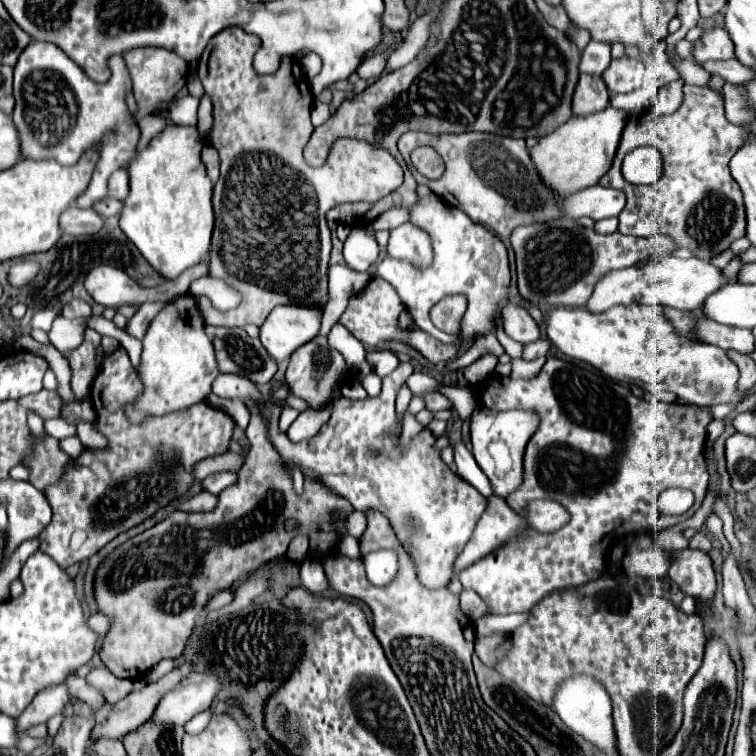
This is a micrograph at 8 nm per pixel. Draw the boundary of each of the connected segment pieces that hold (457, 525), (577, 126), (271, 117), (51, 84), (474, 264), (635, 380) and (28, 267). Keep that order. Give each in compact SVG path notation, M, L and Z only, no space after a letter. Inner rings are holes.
M400 362L394 372L383 378L382 394L366 400L334 400L328 424L324 424L310 442L298 444L290 442L276 426L282 408L268 402L268 398L250 380L244 380L244 376L218 374L212 392L220 398L244 398L246 402L254 400L266 404L266 416L270 420L268 438L288 468L298 462L304 476L322 480L332 492L344 496L354 510L380 510L392 524L392 530L410 560L416 564L418 580L426 588L436 590L446 588L454 578L454 560L470 540L488 500L444 464L440 450L434 448L436 436L428 428L418 432L408 446L400 444L398 428L402 428L402 420L396 414L395 401L412 372L414 366L410 362Z
M608 106L606 110L584 118L570 118L552 134L540 138L538 144L530 148L530 156L544 184L548 184L548 188L556 188L560 196L568 196L598 184L598 180L608 172L612 164L620 142L620 132L626 126L626 116L628 114L624 110Z
M232 26L218 32L208 42L198 64L198 78L214 104L214 128L208 142L220 152L220 178L214 184L212 196L216 224L208 276L224 280L242 296L242 304L232 312L216 312L206 296L196 298L204 322L214 326L262 326L272 308L282 304L318 304L324 308L328 302L328 258L332 250L324 214L344 202L376 202L394 192L404 178L402 168L388 152L356 139L337 140L330 150L328 162L322 168L310 168L302 158L302 148L314 132L310 122L314 104L310 84L302 76L300 64L290 56L282 58L278 72L266 76L256 74L252 58L258 48L260 38L256 34Z
M32 40L14 66L16 108L12 112L12 120L20 136L22 158L50 158L58 164L72 166L88 148L100 146L102 158L96 162L88 188L76 198L78 208L90 208L94 202L106 198L110 174L134 158L140 140L140 128L138 124L132 124L132 114L126 106L126 94L132 90L132 82L124 58L112 56L108 63L112 76L108 82L98 84L90 80L84 70L72 62L58 46ZM68 110L78 110L78 122L68 120Z
M438 196L420 198L410 208L410 222L426 231L432 238L434 246L434 264L426 270L416 270L404 260L384 258L376 264L376 276L388 280L398 296L402 298L404 306L412 314L416 326L446 344L460 344L486 336L496 330L496 320L500 318L500 308L508 302L508 286L510 286L510 268L508 268L508 254L506 246L498 236L494 236L484 226L472 222L464 212L444 204ZM448 294L466 294L468 310L460 322L460 334L446 334L434 328L430 320L430 308Z
M630 304L630 306L616 306L602 314L592 314L586 308L554 308L546 316L548 326L548 338L552 344L564 352L570 358L582 360L610 376L612 380L636 384L644 390L652 390L656 386L676 394L678 398L684 398L698 406L714 406L714 404L740 404L744 394L738 390L738 368L736 364L726 356L724 350L690 340L686 336L676 334L676 328L670 324L668 318L664 318L660 308L654 306L642 306L642 304Z
M16 260L14 266L10 268L10 282L14 286L24 286L28 282L34 280L34 276L38 274L40 266L36 262L30 262L30 260Z

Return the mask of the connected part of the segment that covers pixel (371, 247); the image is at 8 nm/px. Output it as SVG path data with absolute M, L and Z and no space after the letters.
M352 228L344 242L344 258L352 270L366 272L376 264L380 246L366 228Z

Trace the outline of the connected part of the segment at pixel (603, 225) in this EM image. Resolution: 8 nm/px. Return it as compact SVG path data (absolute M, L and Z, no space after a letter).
M618 218L600 220L600 222L596 222L594 230L596 230L596 232L600 232L600 234L610 234L610 232L616 232L616 230L618 230Z

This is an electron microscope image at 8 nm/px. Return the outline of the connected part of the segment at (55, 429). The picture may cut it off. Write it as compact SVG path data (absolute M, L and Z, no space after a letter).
M54 418L54 420L44 420L44 430L50 434L50 436L54 436L54 438L58 438L58 440L62 440L62 438L66 438L66 436L72 436L76 430L74 430L74 426L70 426L66 420L62 420L62 418Z

